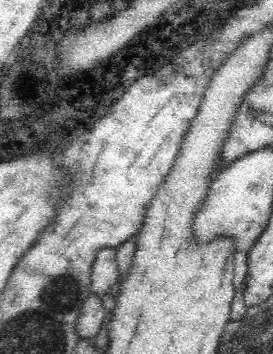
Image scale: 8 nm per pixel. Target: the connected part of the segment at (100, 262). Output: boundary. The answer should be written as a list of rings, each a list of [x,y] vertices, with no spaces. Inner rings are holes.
[[[106,247],[97,252],[92,263],[90,277],[90,293],[102,298],[114,292],[121,280],[116,262],[116,248]]]

